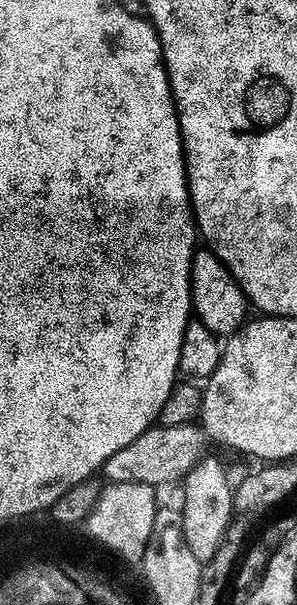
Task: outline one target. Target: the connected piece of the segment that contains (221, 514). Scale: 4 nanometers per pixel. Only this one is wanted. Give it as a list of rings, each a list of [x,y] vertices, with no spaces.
[[[213,455],[200,461],[183,482],[185,488],[185,521],[183,528],[185,540],[195,551],[202,563],[213,560],[219,547],[229,533],[229,527],[235,520],[235,485],[229,482],[229,473],[221,461],[216,461]]]

